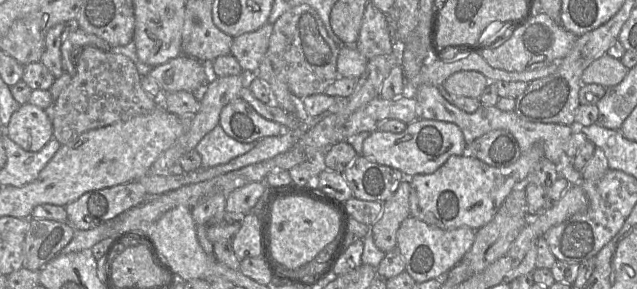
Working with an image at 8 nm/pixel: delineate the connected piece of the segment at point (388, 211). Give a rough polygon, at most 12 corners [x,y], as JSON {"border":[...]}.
{"border":[[401,182],[370,227],[375,245],[396,249],[397,232],[409,216],[410,184]]}

